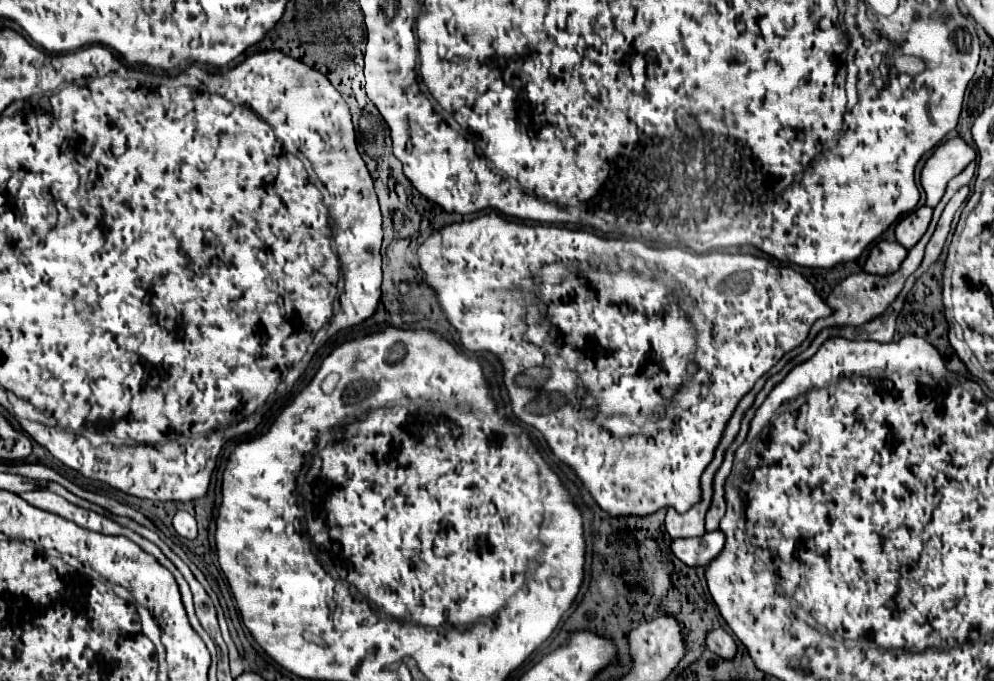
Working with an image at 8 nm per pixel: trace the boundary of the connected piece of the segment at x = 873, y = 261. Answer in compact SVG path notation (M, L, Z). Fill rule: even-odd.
M877 241L867 257L865 271L875 273L875 275L891 275L895 273L903 259L907 257L907 249L901 247L899 243L889 243L889 241Z

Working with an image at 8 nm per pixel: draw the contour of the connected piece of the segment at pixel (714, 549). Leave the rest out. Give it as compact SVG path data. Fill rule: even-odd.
M707 531L703 537L691 537L691 539L673 539L671 551L677 559L681 559L689 567L707 565L725 545L723 531Z

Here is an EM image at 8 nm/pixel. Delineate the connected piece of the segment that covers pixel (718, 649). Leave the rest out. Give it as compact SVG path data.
M713 629L707 633L707 639L705 639L705 645L709 651L725 657L725 659L731 659L735 655L735 641L733 637L725 631L725 629Z

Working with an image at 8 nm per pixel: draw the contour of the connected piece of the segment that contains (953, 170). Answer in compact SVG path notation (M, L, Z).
M959 137L949 139L935 149L935 153L927 159L921 171L921 185L927 193L929 207L935 207L941 201L947 183L955 175L959 175L973 159L975 159L973 147L969 147Z

